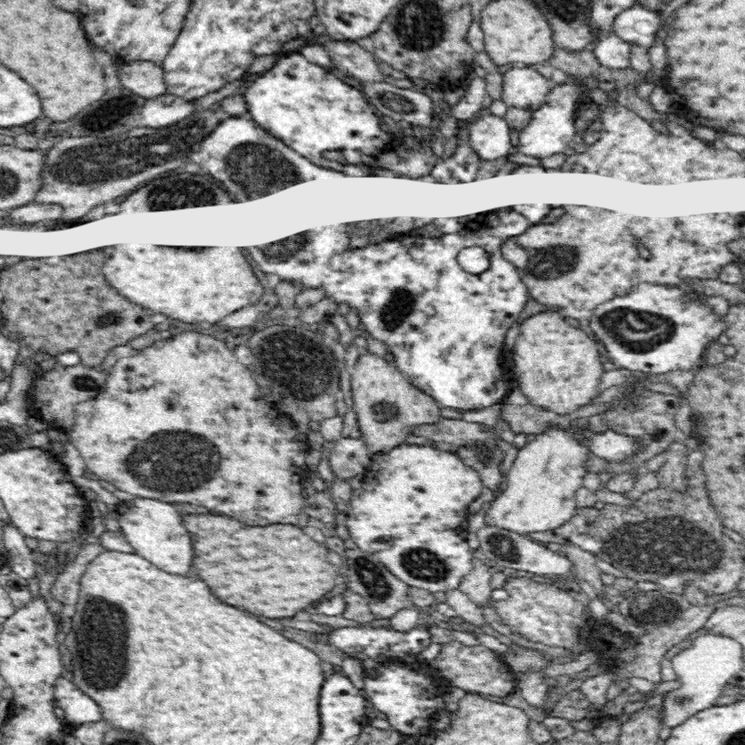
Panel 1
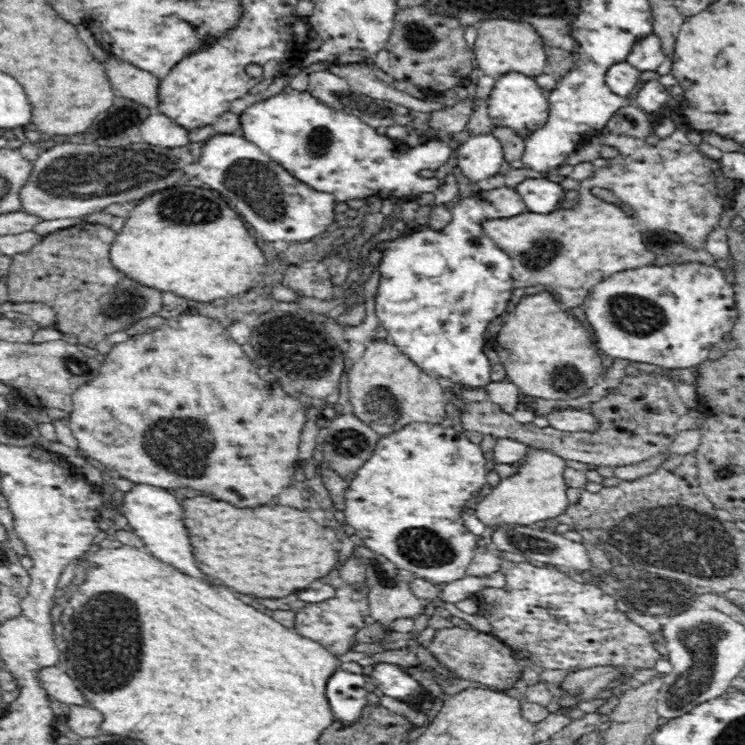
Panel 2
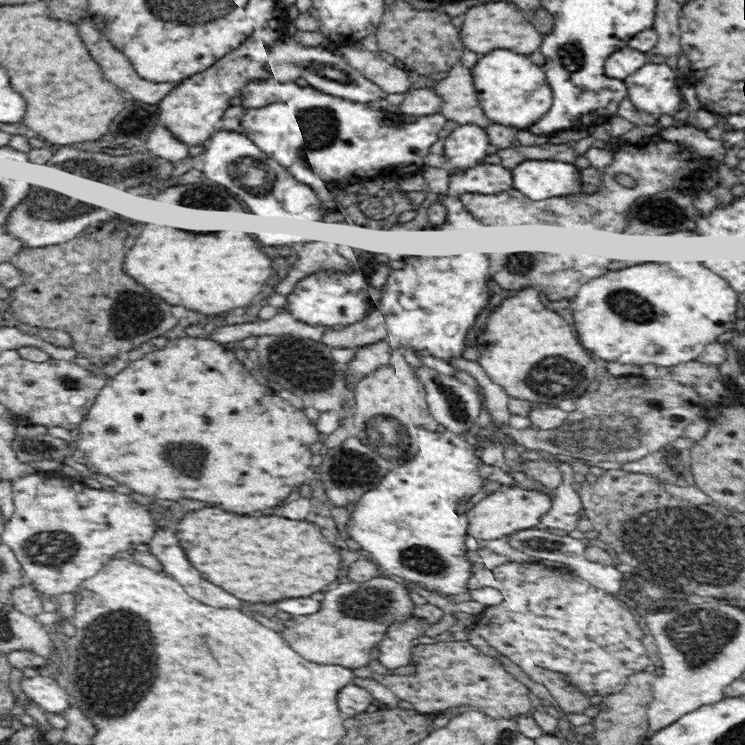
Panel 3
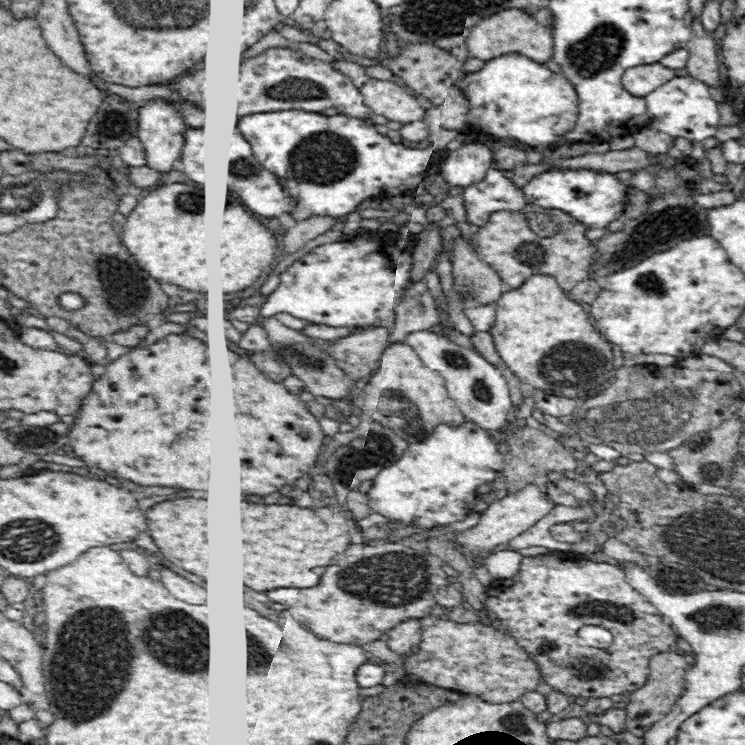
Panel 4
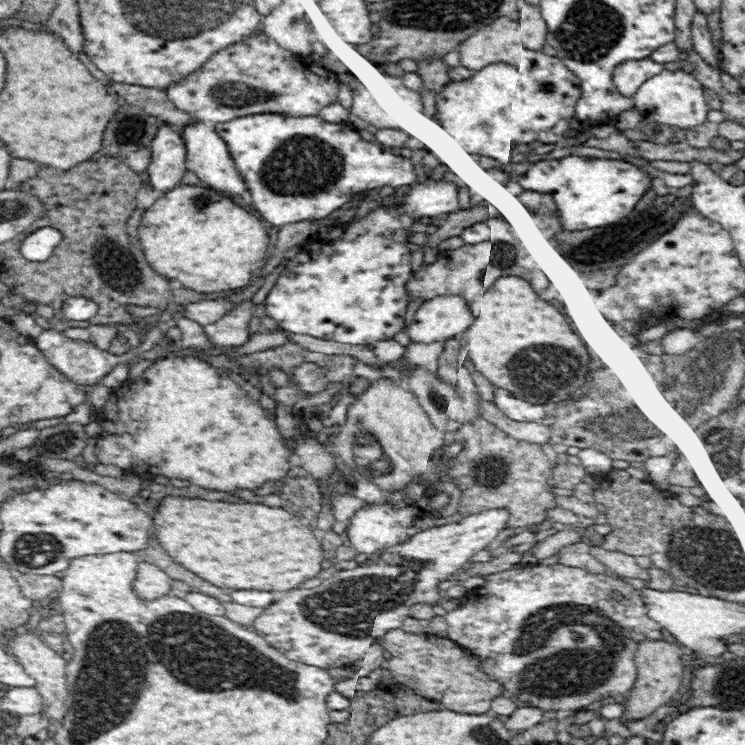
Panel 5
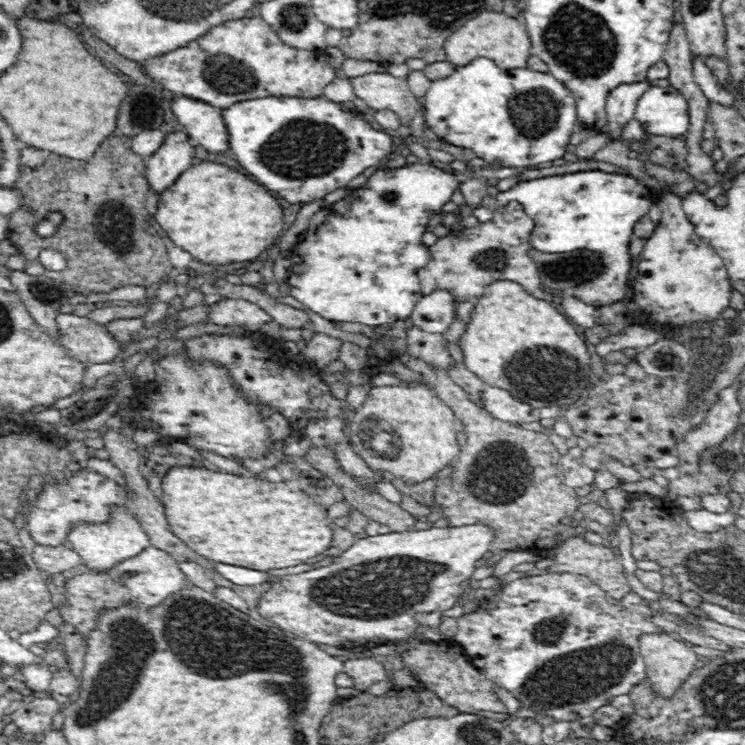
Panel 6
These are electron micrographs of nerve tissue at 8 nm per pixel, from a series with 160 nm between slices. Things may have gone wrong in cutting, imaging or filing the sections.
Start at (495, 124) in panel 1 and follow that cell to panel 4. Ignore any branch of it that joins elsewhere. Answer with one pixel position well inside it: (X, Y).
(469, 165)

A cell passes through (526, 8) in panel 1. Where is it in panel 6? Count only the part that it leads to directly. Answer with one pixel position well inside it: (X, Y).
(492, 35)

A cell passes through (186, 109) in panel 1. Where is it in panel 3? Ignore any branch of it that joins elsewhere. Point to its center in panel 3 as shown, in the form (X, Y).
(161, 143)

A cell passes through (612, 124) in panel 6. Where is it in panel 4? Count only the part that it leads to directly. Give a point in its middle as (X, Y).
(642, 80)

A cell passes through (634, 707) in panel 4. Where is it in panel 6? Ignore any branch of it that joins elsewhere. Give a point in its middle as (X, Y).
(669, 663)

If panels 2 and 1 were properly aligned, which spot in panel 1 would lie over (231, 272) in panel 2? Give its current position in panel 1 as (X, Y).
(232, 289)

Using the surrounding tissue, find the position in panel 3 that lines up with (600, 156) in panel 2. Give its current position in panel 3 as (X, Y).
(596, 135)

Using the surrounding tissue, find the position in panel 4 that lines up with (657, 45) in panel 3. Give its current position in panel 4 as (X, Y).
(684, 57)

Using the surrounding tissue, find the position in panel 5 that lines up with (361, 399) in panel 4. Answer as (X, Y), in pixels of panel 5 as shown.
(341, 407)

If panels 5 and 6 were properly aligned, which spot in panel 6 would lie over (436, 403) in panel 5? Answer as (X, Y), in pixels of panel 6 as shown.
(448, 384)

